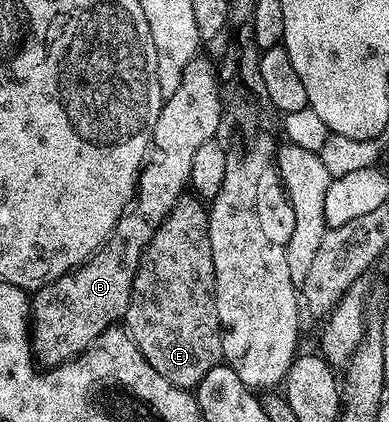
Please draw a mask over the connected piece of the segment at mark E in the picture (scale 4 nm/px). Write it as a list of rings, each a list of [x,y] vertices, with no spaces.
[[[185,194],[170,214],[160,223],[154,238],[146,246],[134,274],[134,286],[126,314],[122,321],[130,338],[142,350],[146,362],[179,388],[195,389],[215,364],[223,361],[222,334],[216,305],[216,279],[214,278],[214,254],[210,254],[210,226],[205,201],[195,194]]]

